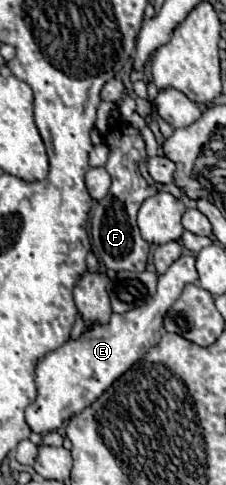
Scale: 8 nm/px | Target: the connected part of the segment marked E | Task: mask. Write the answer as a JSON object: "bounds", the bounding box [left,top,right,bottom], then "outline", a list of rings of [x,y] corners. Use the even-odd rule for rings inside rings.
{"bounds":[25,254,197,434],"outline":[[[183,254],[177,258],[157,282],[157,294],[143,306],[123,314],[111,314],[107,324],[93,322],[75,340],[69,338],[61,348],[47,352],[35,362],[35,386],[37,398],[25,410],[25,422],[33,432],[47,434],[59,430],[65,420],[93,404],[123,372],[127,372],[141,356],[143,348],[151,348],[161,340],[163,316],[179,298],[185,284],[197,282],[195,254]]]}

